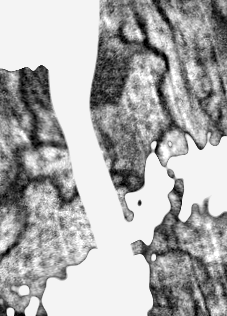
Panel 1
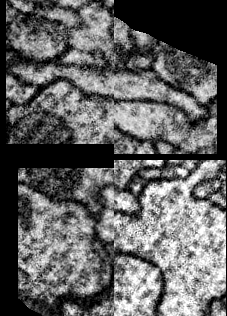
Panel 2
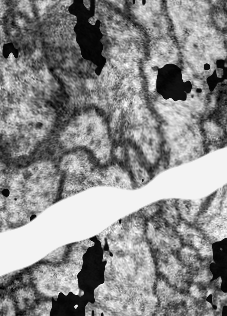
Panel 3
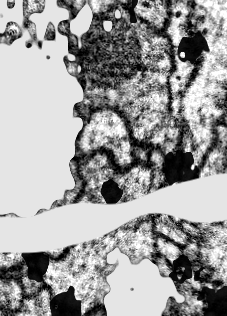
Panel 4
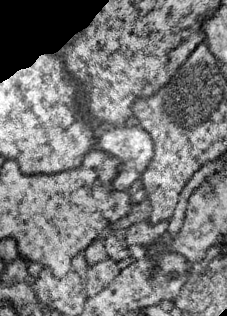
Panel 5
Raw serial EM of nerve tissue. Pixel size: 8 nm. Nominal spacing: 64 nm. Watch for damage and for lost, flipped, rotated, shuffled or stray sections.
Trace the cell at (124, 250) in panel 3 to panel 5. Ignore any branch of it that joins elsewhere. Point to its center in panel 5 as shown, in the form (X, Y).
(52, 218)

